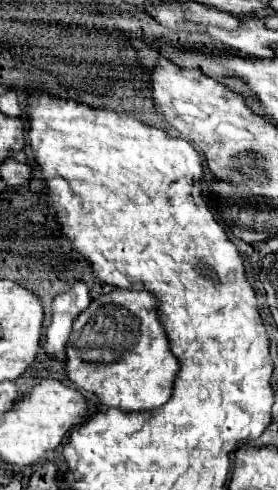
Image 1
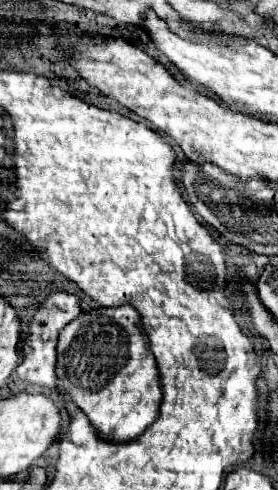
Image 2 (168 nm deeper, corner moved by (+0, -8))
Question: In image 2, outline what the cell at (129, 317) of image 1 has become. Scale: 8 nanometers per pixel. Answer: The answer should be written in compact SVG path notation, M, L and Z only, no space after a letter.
M130 304L82 312L62 328L56 354L62 390L88 416L100 440L132 442L158 418L162 402L158 368L140 330L140 316Z

